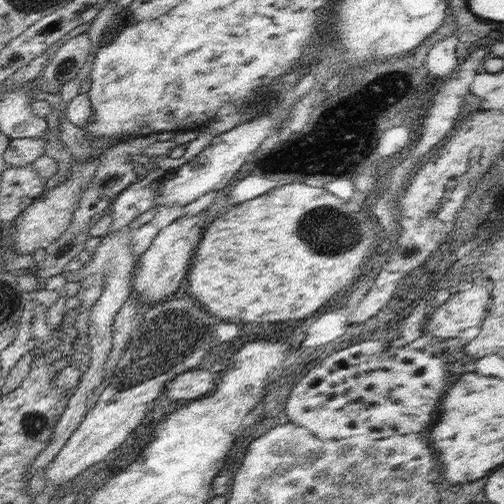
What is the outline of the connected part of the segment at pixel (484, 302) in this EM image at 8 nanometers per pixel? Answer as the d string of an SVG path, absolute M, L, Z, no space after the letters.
M460 288L444 304L430 312L424 325L425 332L441 339L458 337L466 329L480 326L490 300L490 293L484 288Z

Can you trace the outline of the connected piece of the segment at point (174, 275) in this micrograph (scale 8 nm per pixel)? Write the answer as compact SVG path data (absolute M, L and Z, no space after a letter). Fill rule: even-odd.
M206 214L181 217L158 231L148 250L136 260L136 269L133 277L133 288L139 297L141 304L160 302L166 300L166 296L174 294L178 286L182 284L182 278L190 270L190 262L194 256L194 250L202 238L202 224Z

